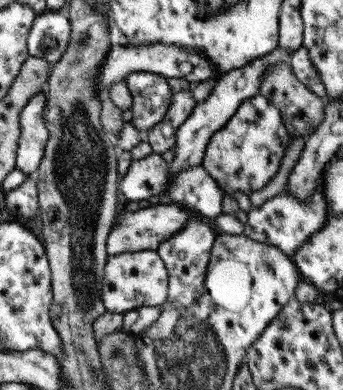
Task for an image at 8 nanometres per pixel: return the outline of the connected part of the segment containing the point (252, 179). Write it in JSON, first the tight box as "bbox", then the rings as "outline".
{"bbox":[201,93,291,196],"outline":[[[257,93],[242,102],[235,114],[208,139],[201,163],[223,193],[230,196],[236,191],[248,196],[269,182],[277,173],[281,157],[291,139],[281,123],[279,109],[266,97]]]}

